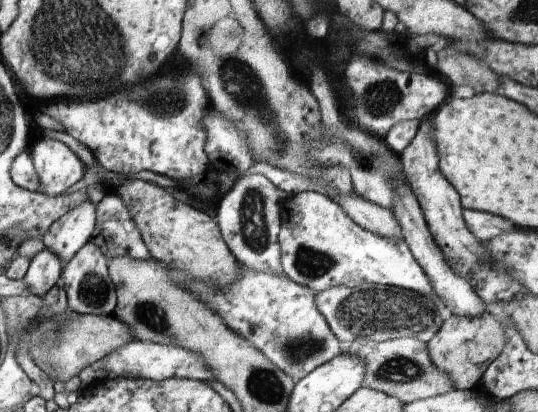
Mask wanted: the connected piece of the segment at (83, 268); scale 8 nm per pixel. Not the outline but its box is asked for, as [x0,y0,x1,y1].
[61,243,116,315]

